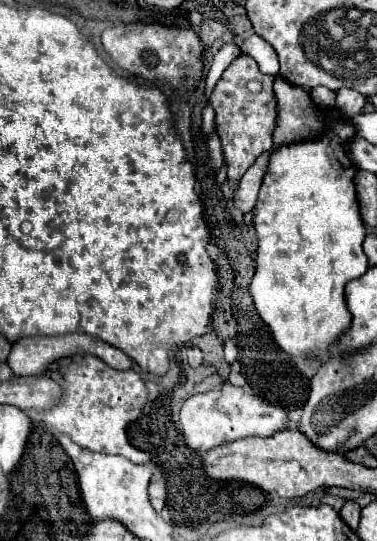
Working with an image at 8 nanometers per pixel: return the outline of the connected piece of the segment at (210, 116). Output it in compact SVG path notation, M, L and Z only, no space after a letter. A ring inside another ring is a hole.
M210 104L202 112L202 132L204 134L212 134L214 132L214 110L212 110Z

